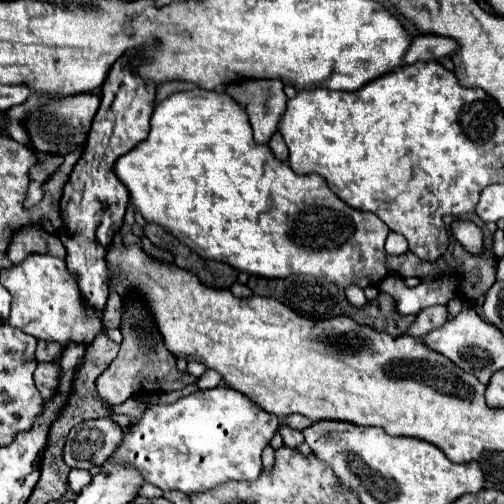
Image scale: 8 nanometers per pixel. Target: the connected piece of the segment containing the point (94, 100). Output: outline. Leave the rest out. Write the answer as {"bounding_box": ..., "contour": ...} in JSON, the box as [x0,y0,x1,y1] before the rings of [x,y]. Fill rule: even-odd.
{"bounding_box":[26,94,100,154],"contour":[[[76,94],[76,96],[68,96],[60,102],[52,102],[48,106],[44,106],[38,114],[30,116],[26,126],[30,132],[30,140],[32,140],[32,148],[40,150],[40,152],[52,152],[52,154],[68,154],[76,144],[84,144],[86,142],[86,132],[90,130],[92,118],[98,112],[100,106],[100,96],[96,94]]]}

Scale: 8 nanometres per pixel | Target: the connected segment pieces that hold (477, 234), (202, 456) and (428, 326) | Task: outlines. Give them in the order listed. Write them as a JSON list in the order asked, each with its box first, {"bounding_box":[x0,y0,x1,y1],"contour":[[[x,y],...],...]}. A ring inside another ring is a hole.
[{"bounding_box":[452,220,482,254],"contour":[[[458,220],[452,224],[454,238],[472,254],[478,254],[482,250],[482,230],[466,220]]]},{"bounding_box":[112,386,280,494],"contour":[[[216,386],[182,396],[174,404],[154,404],[146,408],[142,418],[124,430],[122,442],[116,446],[112,458],[134,466],[146,482],[162,490],[180,490],[184,494],[206,492],[228,480],[256,480],[262,472],[262,448],[270,444],[278,424],[280,420],[276,416],[268,416],[268,412],[260,410],[244,394],[228,386]]]},{"bounding_box":[408,306,448,338],"contour":[[[430,306],[430,308],[424,308],[422,312],[418,312],[416,322],[408,328],[408,334],[410,336],[416,336],[416,338],[422,338],[430,330],[440,328],[446,320],[448,320],[446,306]]]}]

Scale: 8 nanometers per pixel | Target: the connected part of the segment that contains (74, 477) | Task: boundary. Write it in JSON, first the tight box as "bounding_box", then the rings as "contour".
{"bounding_box":[67,469,91,495],"contour":[[[71,469],[67,479],[72,491],[77,495],[91,483],[91,480],[91,474],[84,469]]]}

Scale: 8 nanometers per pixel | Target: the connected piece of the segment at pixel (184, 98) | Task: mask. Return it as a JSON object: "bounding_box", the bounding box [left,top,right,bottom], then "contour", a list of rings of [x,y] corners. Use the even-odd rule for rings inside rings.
{"bounding_box":[114,88,390,290],"contour":[[[204,88],[176,92],[176,94],[168,96],[166,100],[162,100],[156,106],[150,126],[152,126],[150,136],[146,140],[142,140],[136,148],[132,148],[124,156],[120,156],[116,166],[114,166],[114,172],[116,172],[118,180],[124,182],[126,188],[130,190],[130,198],[132,198],[132,204],[134,204],[136,212],[140,212],[146,222],[158,224],[160,228],[170,232],[174,238],[184,242],[196,254],[200,254],[200,256],[204,256],[208,260],[224,262],[224,264],[240,270],[240,272],[262,276],[262,278],[286,278],[286,276],[292,276],[292,274],[296,274],[296,276],[314,276],[314,278],[322,278],[322,280],[326,280],[326,282],[330,282],[330,284],[334,284],[334,286],[338,286],[342,290],[346,290],[352,284],[360,286],[360,288],[366,288],[370,284],[376,286],[388,276],[388,272],[384,268],[384,260],[386,260],[384,242],[386,242],[386,236],[390,234],[390,228],[376,214],[350,208],[346,202],[342,202],[328,188],[328,184],[326,184],[326,180],[322,176],[318,176],[318,174],[298,176],[298,174],[292,172],[292,168],[286,162],[276,160],[268,146],[256,144],[254,138],[252,138],[252,126],[248,122],[248,114],[230,96],[224,96],[224,92],[214,92],[214,90],[204,90]]]}

